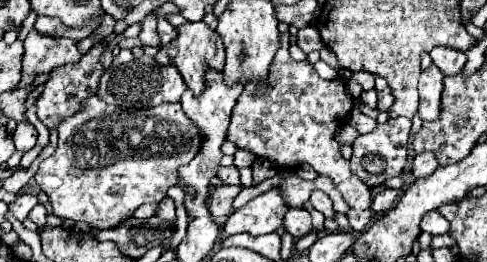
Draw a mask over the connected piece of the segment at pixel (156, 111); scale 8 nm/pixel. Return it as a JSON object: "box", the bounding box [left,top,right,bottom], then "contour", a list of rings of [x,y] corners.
{"box":[34,96,200,228],"contour":[[[98,96],[84,102],[84,110],[66,118],[58,126],[58,148],[46,158],[34,174],[36,184],[50,196],[52,212],[60,218],[82,220],[90,228],[112,228],[120,220],[134,214],[134,210],[148,202],[160,202],[170,186],[178,184],[178,166],[188,164],[196,146],[200,146],[200,134],[192,122],[188,122],[180,104],[160,104],[144,110],[124,110],[102,102]]]}

